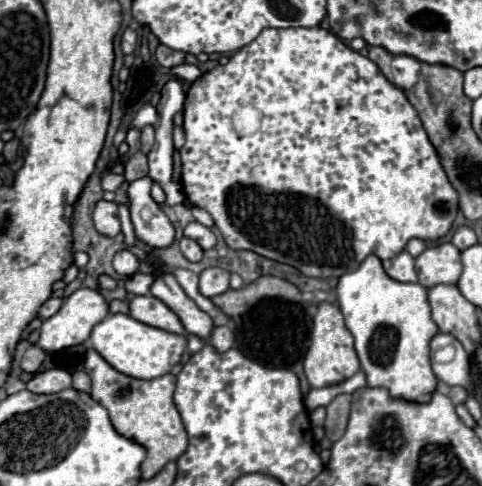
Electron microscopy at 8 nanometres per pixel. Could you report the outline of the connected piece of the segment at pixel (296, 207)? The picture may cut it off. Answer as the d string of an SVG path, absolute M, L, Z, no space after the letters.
M270 27L270 29L264 29L252 43L244 45L242 49L238 49L236 55L232 55L232 57L228 59L226 65L218 65L218 67L210 69L208 73L200 75L200 77L190 85L190 89L188 89L188 93L186 93L186 101L184 101L184 133L186 133L186 143L184 143L184 147L180 149L180 157L182 157L182 189L184 189L186 197L190 199L190 203L196 205L196 207L200 207L200 209L206 209L206 211L212 215L212 219L214 219L216 227L220 229L220 233L224 235L224 241L226 241L228 247L232 247L232 249L250 249L250 251L254 251L254 253L258 253L258 255L262 255L262 257L268 257L268 259L272 259L272 261L292 265L292 267L296 267L300 273L304 273L306 277L320 277L320 279L340 277L342 273L354 271L368 255L378 255L380 259L390 259L390 257L398 255L400 251L404 251L408 239L412 239L412 237L418 237L418 239L424 239L424 241L426 241L426 239L434 241L434 239L438 239L438 237L442 237L442 235L446 235L446 233L450 231L452 221L456 219L456 213L458 213L458 195L454 193L454 189L452 189L452 185L450 185L450 181L448 181L448 177L446 177L446 173L444 173L444 169L442 169L442 165L440 165L440 161L438 161L438 155L436 155L436 151L434 151L434 147L432 147L432 143L430 143L430 139L428 139L428 135L426 135L426 131L424 131L424 127L422 127L422 121L420 121L416 109L414 109L414 107L410 105L410 101L406 99L404 91L398 89L398 87L394 87L394 85L380 73L380 69L376 67L376 63L372 63L368 57L360 55L358 51L352 51L340 37L336 37L334 33L330 33L328 29L322 29L322 27L312 27L312 29L306 29L306 27L272 29L272 27Z

